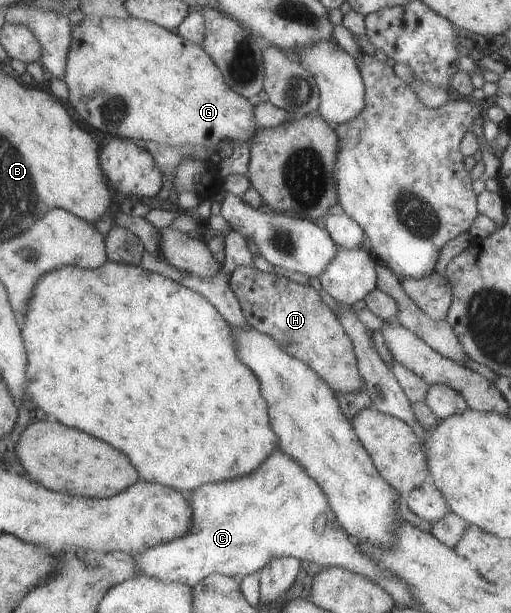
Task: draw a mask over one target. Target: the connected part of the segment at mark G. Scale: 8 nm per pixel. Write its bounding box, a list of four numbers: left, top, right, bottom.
[64,17,260,152]

